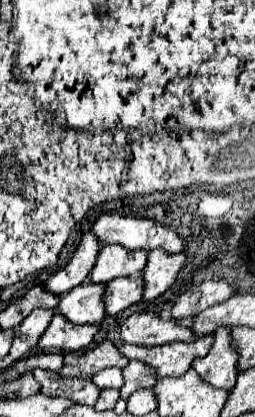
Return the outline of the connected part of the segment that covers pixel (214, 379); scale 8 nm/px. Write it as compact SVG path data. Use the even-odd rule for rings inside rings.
M217 329L215 331L215 341L209 353L201 359L195 359L191 369L203 377L211 387L215 389L225 389L231 391L235 387L237 379L237 353L231 345L229 329Z

